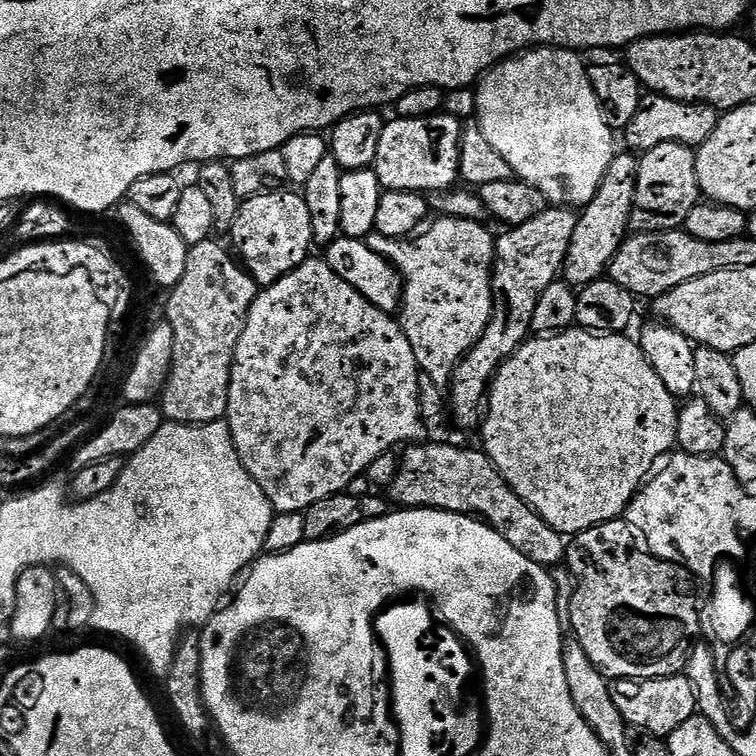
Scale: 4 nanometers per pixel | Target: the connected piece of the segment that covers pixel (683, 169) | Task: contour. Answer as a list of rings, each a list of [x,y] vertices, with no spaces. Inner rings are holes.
[[[662,142],[662,146],[654,146],[654,150],[643,153],[639,162],[632,228],[636,232],[675,232],[683,229],[690,210],[694,210],[694,206],[702,200],[695,151],[678,142]]]

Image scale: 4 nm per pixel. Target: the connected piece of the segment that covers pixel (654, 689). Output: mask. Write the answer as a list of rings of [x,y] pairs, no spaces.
[[[684,674],[679,676],[663,676],[662,678],[646,678],[645,680],[611,681],[614,706],[618,706],[618,714],[633,729],[648,732],[652,736],[667,738],[671,732],[678,730],[686,718],[697,715],[696,688]]]

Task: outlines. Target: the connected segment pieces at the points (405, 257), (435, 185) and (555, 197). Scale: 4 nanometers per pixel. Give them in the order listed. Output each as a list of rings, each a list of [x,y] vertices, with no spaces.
[[[449,216],[436,218],[436,221],[434,220],[435,219],[433,219],[423,231],[413,235],[411,238],[393,238],[391,236],[373,234],[367,237],[367,241],[370,250],[374,250],[378,254],[382,254],[386,257],[386,259],[398,269],[400,276],[404,280],[404,303],[400,305],[398,319],[402,330],[406,334],[406,338],[410,338],[410,347],[414,350],[414,358],[418,362],[421,373],[428,375],[439,386],[448,386],[451,385],[454,370],[458,364],[462,362],[464,355],[480,341],[492,317],[492,267],[496,263],[496,240],[494,236],[491,236],[491,234],[484,229],[485,225],[479,220],[459,220],[458,218],[450,218]]]
[[[447,114],[405,120],[389,119],[382,130],[382,142],[378,142],[374,165],[381,189],[435,194],[457,187],[460,180],[461,131],[461,121]]]
[[[551,46],[525,50],[495,64],[480,77],[475,89],[482,134],[486,134],[490,146],[510,162],[513,173],[530,186],[542,190],[552,206],[590,203],[614,155],[614,130],[606,122],[598,94],[594,94],[594,86],[590,86],[588,68],[580,61],[580,56],[579,51]]]

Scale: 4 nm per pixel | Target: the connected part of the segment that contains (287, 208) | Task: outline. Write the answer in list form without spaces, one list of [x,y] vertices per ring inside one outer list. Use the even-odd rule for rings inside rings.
[[[281,190],[251,196],[241,203],[234,218],[230,233],[231,247],[241,265],[252,275],[254,282],[266,289],[286,274],[293,272],[309,259],[311,248],[314,248],[310,210],[303,195],[296,190]]]

